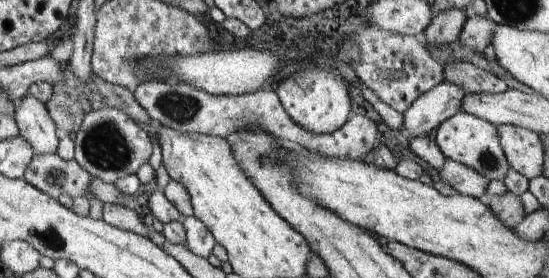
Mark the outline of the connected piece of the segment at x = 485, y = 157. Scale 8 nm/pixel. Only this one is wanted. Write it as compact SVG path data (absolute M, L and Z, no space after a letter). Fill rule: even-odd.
M459 111L434 131L435 142L445 158L472 168L474 172L478 172L489 181L504 180L510 166L503 149L500 147L497 128L496 125L486 120L477 118L468 112Z

